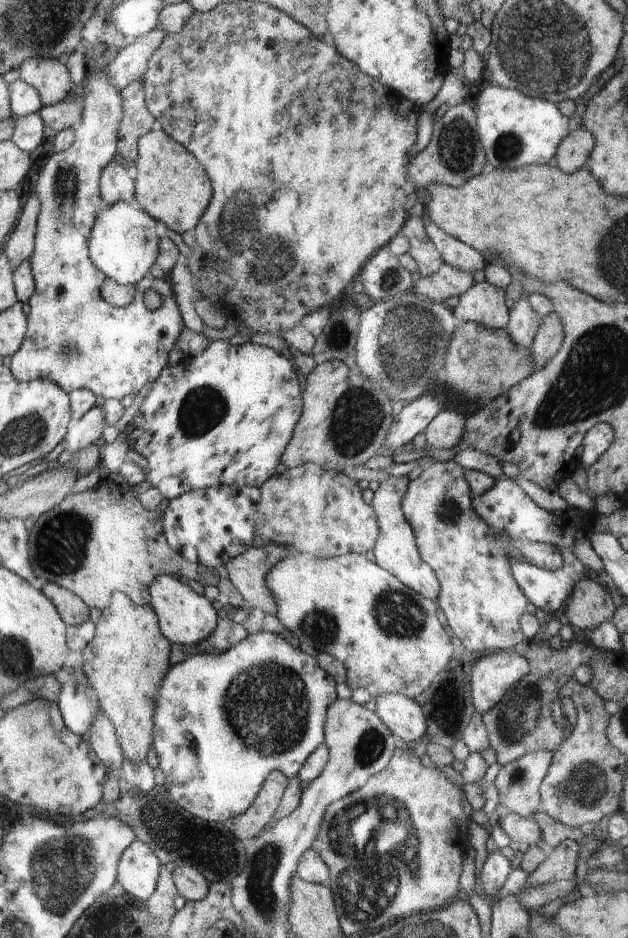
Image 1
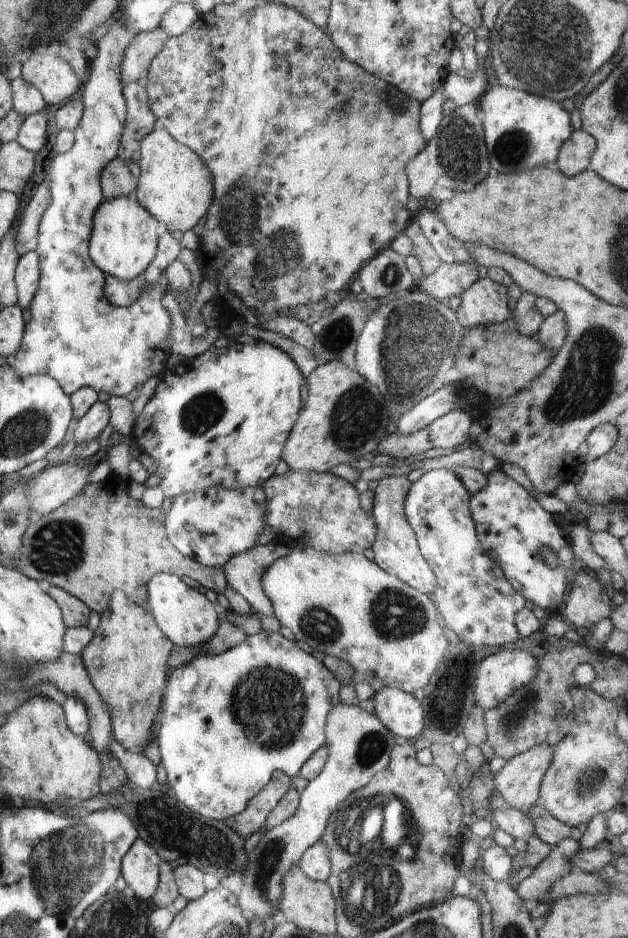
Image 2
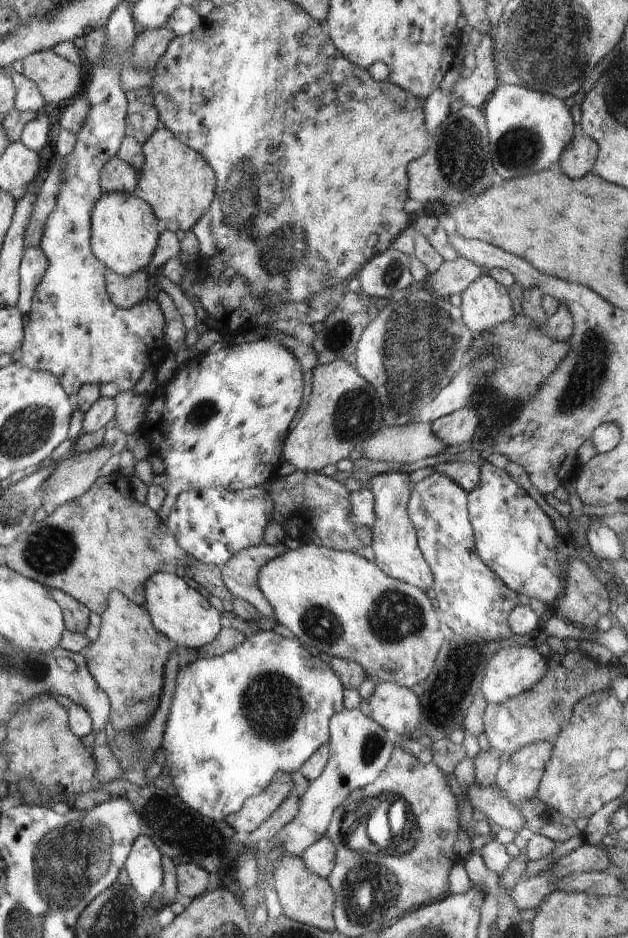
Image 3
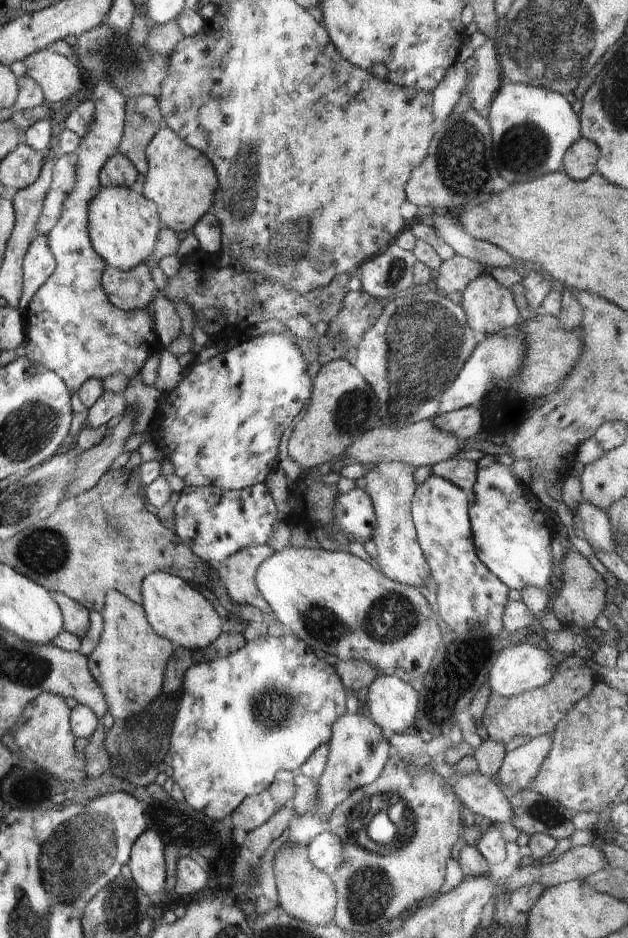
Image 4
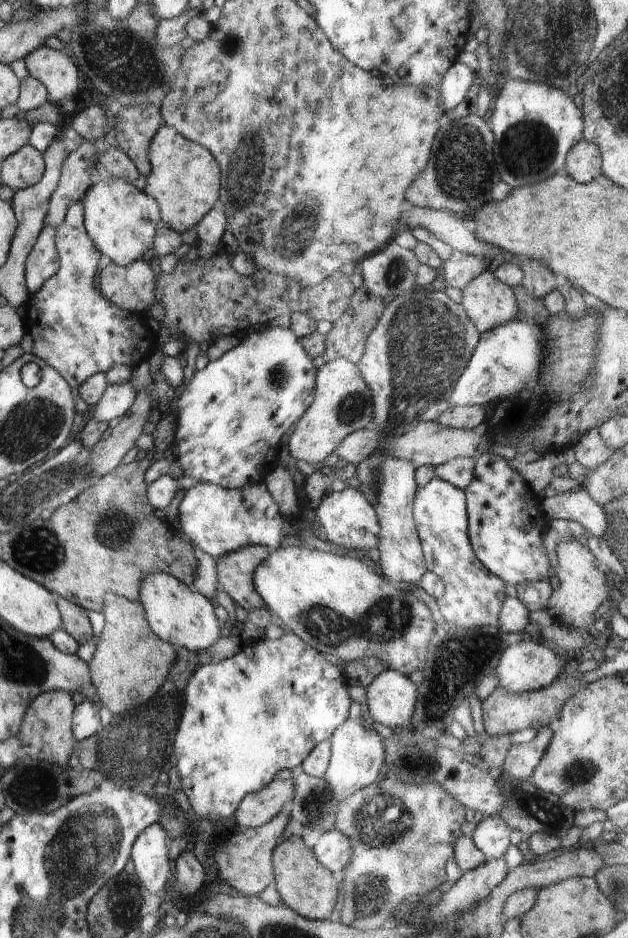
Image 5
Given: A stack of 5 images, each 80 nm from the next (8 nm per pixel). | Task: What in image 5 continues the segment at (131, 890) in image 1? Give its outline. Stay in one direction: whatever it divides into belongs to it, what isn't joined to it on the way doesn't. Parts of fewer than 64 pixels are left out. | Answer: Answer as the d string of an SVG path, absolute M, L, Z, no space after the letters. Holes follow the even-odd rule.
M159 823L151 824L135 840L132 847L132 862L135 875L151 892L164 890L170 878L170 862L166 848L166 832Z

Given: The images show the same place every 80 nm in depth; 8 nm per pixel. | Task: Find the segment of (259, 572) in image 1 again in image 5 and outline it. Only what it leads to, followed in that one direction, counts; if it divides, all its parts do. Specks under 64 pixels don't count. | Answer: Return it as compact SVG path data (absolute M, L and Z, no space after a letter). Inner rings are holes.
M248 545L215 559L220 588L244 610L266 607L265 600L255 588L253 576L260 564L269 558L270 552L266 545Z

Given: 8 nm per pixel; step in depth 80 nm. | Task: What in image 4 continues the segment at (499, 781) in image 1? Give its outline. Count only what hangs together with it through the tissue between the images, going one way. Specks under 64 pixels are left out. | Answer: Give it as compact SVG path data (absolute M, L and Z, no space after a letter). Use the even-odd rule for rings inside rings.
M552 734L532 737L527 744L508 751L495 779L506 786L514 784L518 791L526 789L550 752L551 738Z

